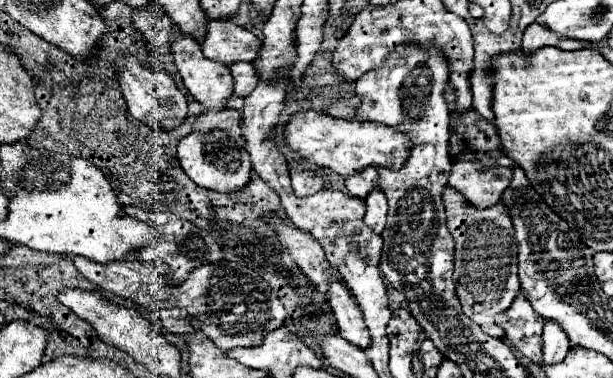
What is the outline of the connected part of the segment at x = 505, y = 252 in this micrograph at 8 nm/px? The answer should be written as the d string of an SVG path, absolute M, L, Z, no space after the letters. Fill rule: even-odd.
M452 187L444 189L444 205L448 215L448 231L456 243L454 249L454 285L456 295L462 303L464 315L468 315L474 323L478 323L484 331L496 331L496 337L504 337L504 329L496 325L494 317L504 313L514 297L520 291L518 281L518 243L514 239L514 227L510 221L510 213L504 203L494 205L492 209L472 209L472 205L464 205L464 199L452 191Z

